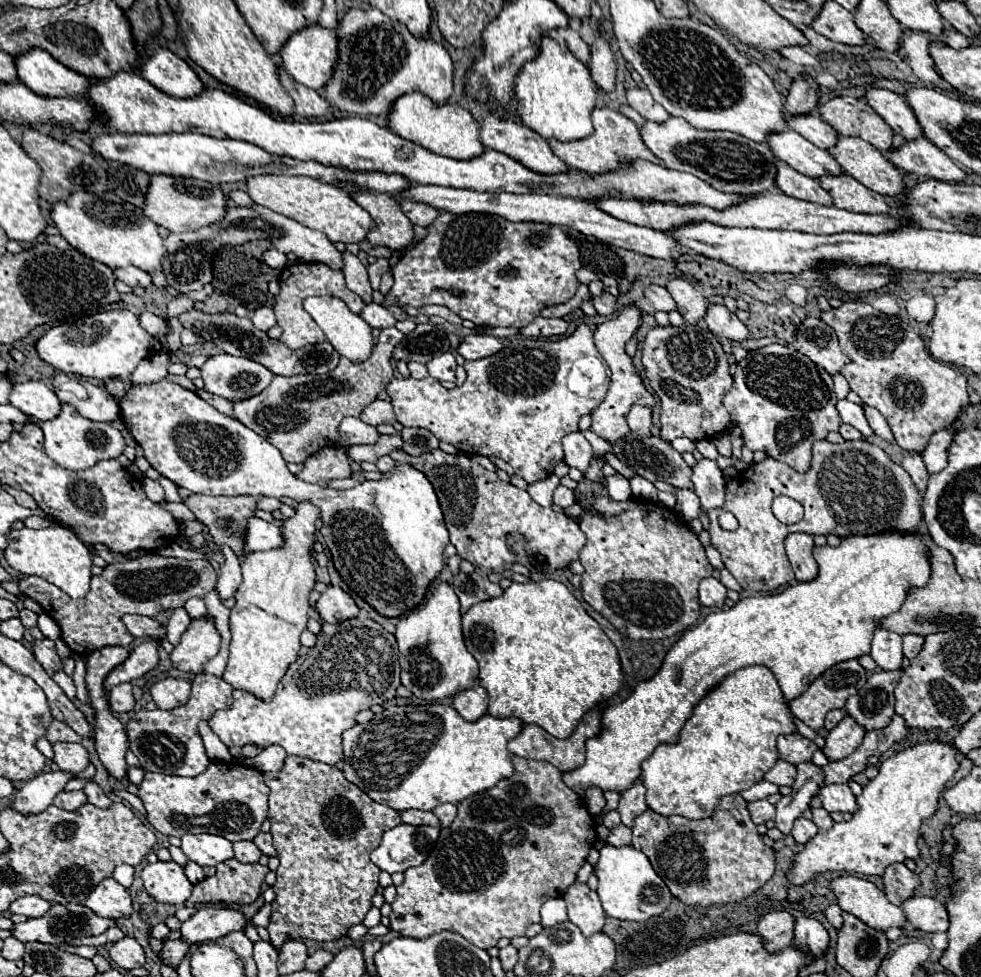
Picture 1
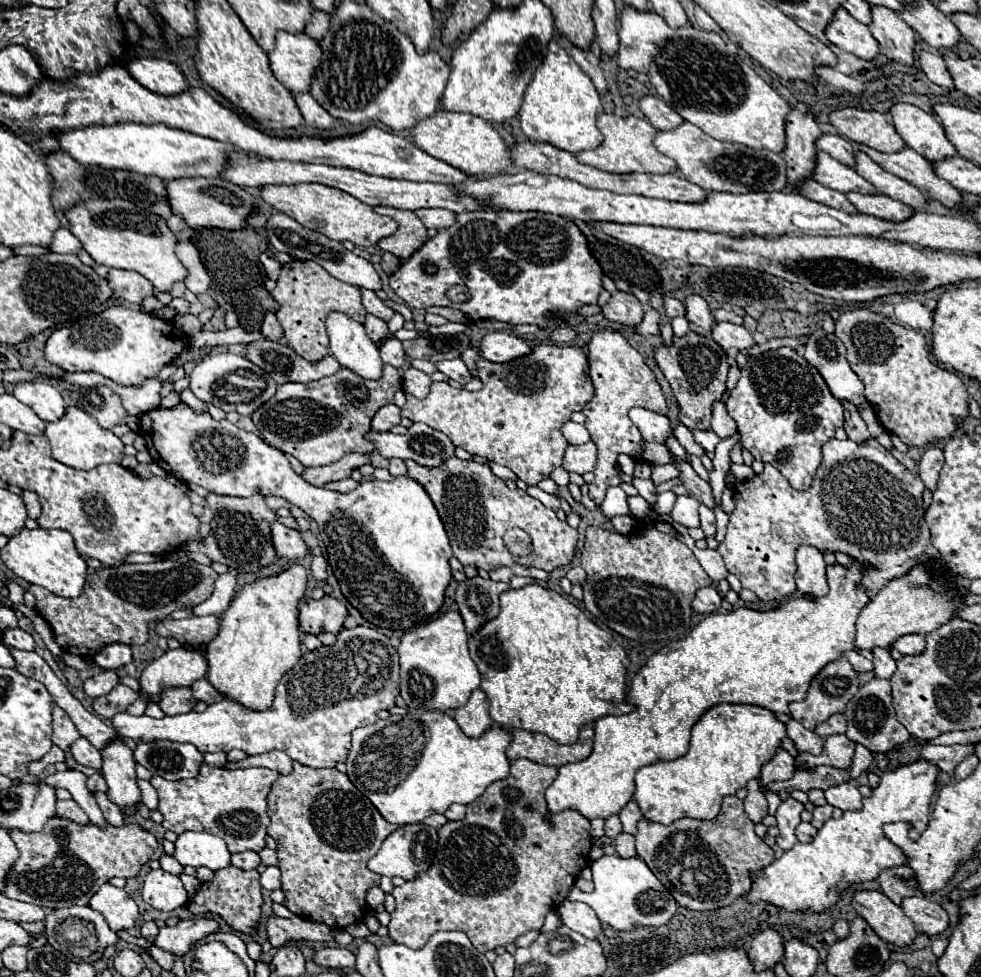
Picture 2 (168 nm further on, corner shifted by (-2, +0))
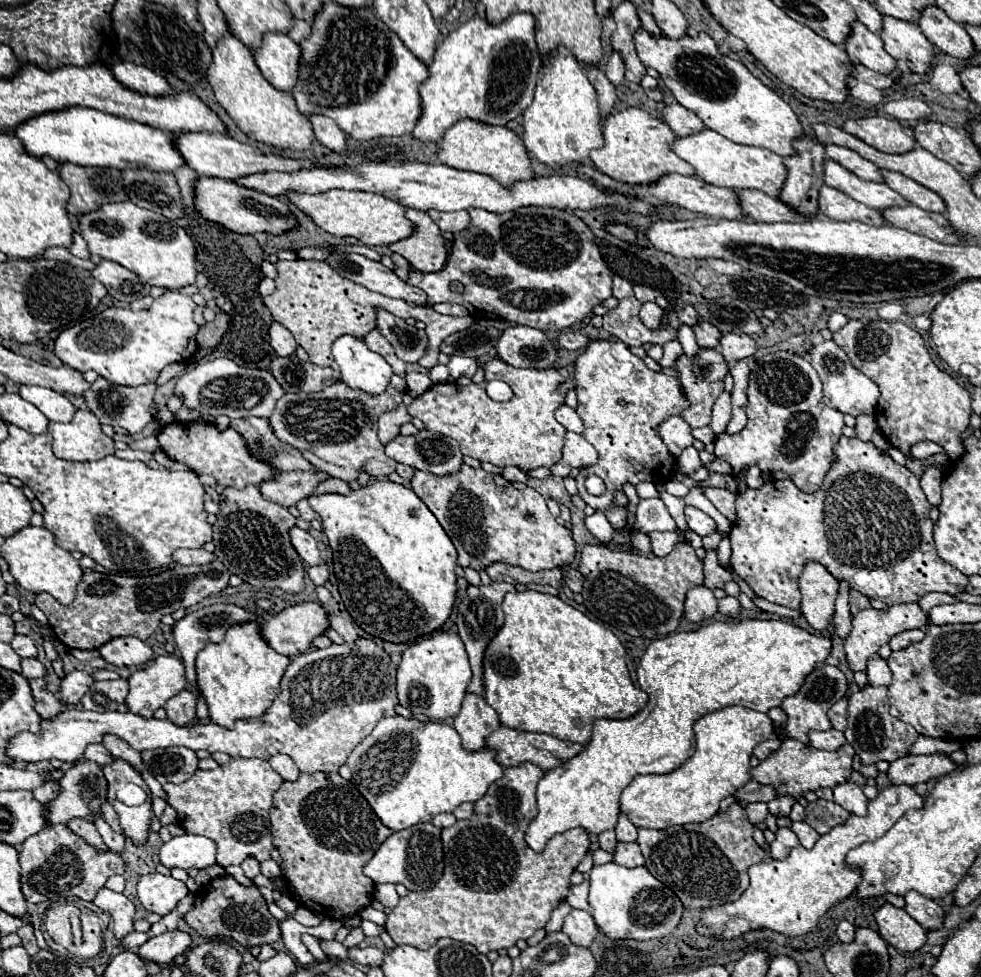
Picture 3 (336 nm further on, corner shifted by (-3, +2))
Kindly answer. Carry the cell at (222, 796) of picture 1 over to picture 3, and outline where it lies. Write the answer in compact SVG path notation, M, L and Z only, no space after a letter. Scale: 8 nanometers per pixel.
M232 758L216 770L196 770L184 784L164 784L168 804L178 812L178 824L188 834L200 834L216 842L220 866L242 864L248 856L264 862L274 850L268 810L272 794L282 786L282 776L266 760Z

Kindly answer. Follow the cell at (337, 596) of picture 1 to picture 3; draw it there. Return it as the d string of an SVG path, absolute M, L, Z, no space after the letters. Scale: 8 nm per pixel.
M300 602L300 604L294 604L294 606L288 606L284 608L282 612L278 614L268 614L260 620L260 636L282 656L288 656L288 658L294 658L302 652L306 652L310 646L312 646L312 640L320 634L326 632L328 628L328 614L326 610L320 606L320 604L314 604L314 602Z

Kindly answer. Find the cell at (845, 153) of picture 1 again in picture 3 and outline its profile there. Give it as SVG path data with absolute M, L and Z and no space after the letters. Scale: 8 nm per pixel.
M884 170L884 182L892 190L900 192L914 206L920 206L920 208L924 208L928 212L944 212L946 210L944 200L934 190L918 184L912 178L906 178L900 172L888 172L888 170Z

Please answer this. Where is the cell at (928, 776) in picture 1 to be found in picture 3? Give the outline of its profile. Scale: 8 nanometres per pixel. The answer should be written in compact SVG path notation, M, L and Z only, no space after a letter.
M888 786L868 804L868 816L850 816L846 824L838 824L828 834L820 836L812 850L796 846L782 862L764 860L748 868L750 886L742 892L742 896L734 902L702 910L696 932L702 936L722 936L724 940L732 940L750 930L766 928L786 936L802 936L814 930L820 916L824 916L836 902L850 896L860 882L860 874L844 864L844 856L864 842L878 840L908 808L920 808L920 804L922 798L912 786Z

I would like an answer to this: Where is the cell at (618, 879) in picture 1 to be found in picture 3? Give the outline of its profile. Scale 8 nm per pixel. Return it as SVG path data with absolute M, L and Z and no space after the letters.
M616 862L596 866L590 872L590 912L596 926L612 940L656 940L668 936L680 922L684 906L680 898L656 880L644 866L624 868Z

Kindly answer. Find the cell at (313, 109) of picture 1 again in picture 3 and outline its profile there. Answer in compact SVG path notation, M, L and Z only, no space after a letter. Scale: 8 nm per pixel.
M310 116L316 140L322 142L332 152L344 154L346 152L346 134L338 128L338 124L326 116Z

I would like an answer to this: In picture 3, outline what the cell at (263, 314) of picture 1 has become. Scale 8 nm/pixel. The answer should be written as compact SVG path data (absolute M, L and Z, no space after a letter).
M276 322L270 326L270 346L274 348L274 352L278 356L294 356L296 348L298 348L292 334L284 326L280 326Z

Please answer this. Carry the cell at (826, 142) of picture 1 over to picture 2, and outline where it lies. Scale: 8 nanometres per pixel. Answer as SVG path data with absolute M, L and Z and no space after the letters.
M821 134L821 138L817 140L817 148L847 166L855 166L855 158L853 158L855 146L851 140L845 140L839 134Z

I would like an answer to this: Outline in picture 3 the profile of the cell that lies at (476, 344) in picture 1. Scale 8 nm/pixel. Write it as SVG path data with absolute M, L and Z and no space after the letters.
M510 326L504 330L500 344L496 346L500 360L516 368L552 368L558 360L554 342L538 328Z

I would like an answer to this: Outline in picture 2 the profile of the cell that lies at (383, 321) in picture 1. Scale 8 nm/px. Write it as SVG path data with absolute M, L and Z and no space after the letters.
M367 314L367 318L365 318L365 330L367 330L367 336L373 342L377 342L377 340L381 340L381 338L385 338L389 334L387 322L381 320L381 318L377 318L377 316L373 316L373 314Z

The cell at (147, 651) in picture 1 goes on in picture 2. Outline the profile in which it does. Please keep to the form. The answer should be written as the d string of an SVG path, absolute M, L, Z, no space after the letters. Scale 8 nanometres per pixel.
M103 670L99 674L95 674L93 678L85 680L83 682L83 688L85 688L85 694L91 696L91 698L97 698L97 696L103 696L103 694L109 694L117 684L119 684L119 674L115 670Z

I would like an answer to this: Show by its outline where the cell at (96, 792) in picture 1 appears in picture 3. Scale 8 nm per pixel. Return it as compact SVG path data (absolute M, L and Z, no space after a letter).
M104 804L102 806L102 816L104 816L104 820L110 824L110 828L114 830L114 832L118 832L118 834L122 834L122 828L120 828L120 824L118 824L118 816L116 816L116 812L114 812L114 808L112 808L112 804Z

